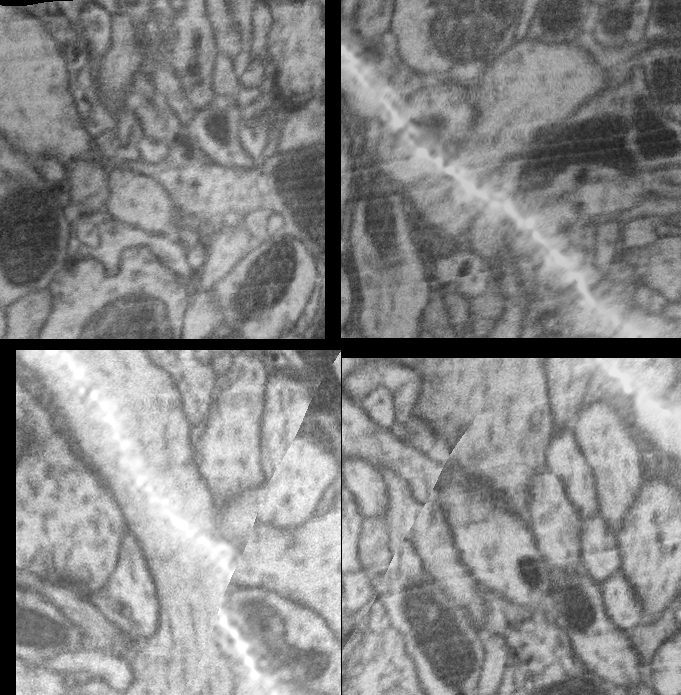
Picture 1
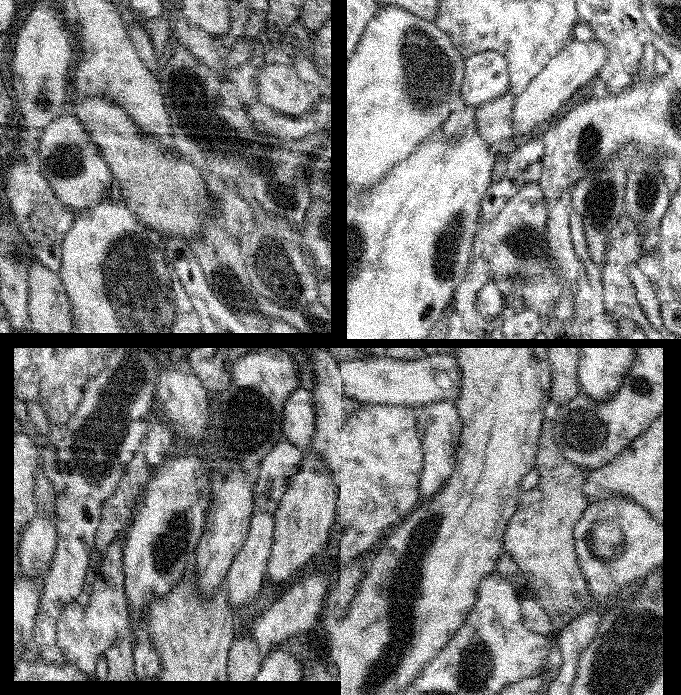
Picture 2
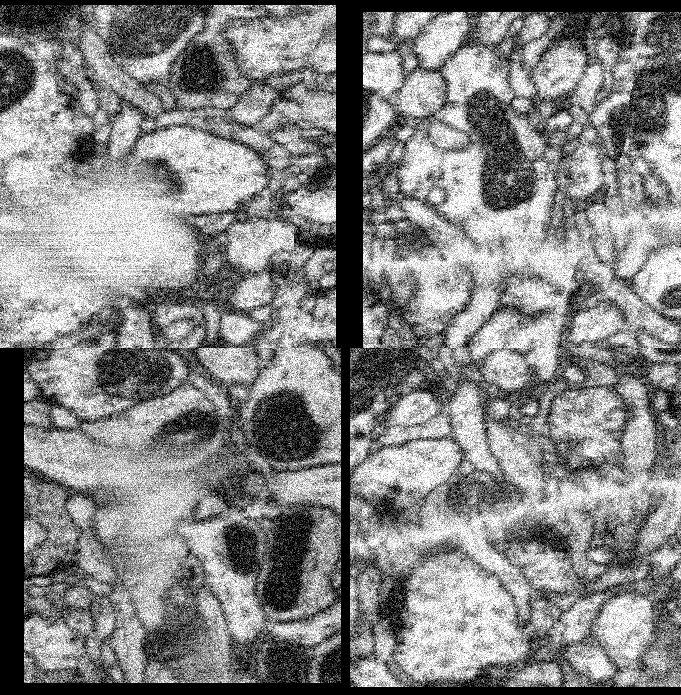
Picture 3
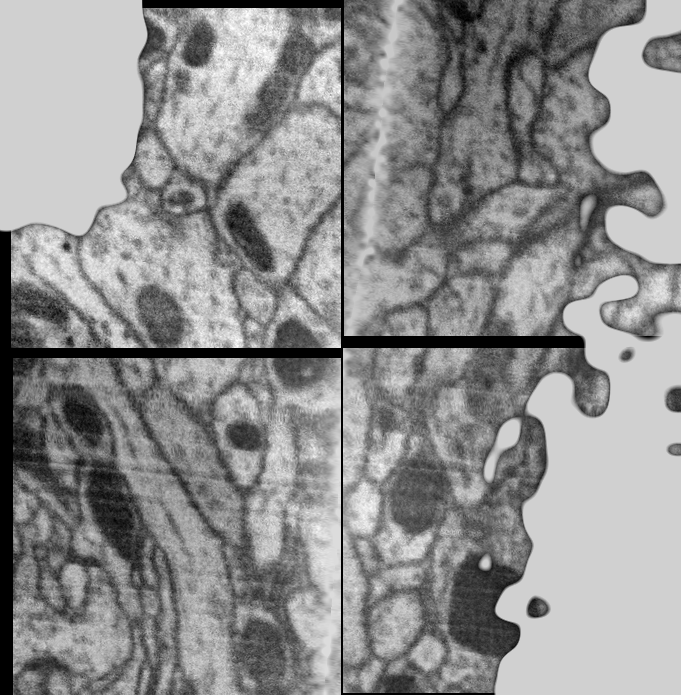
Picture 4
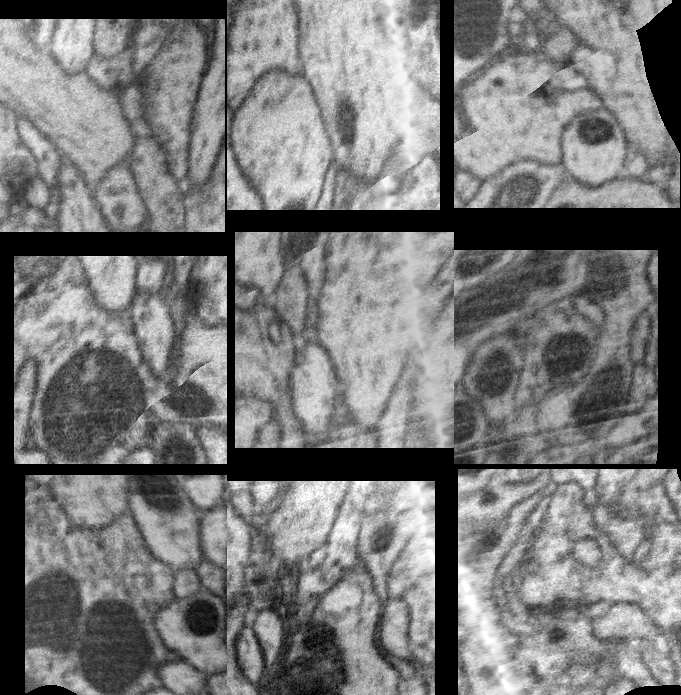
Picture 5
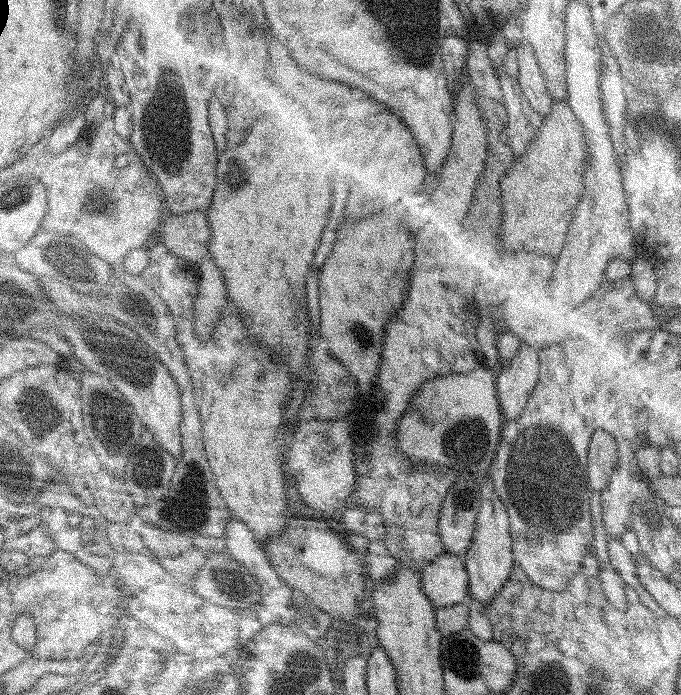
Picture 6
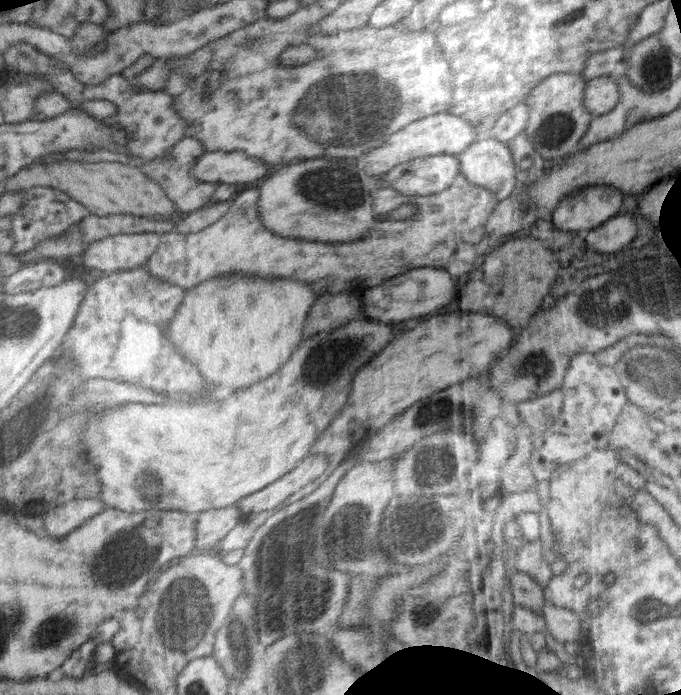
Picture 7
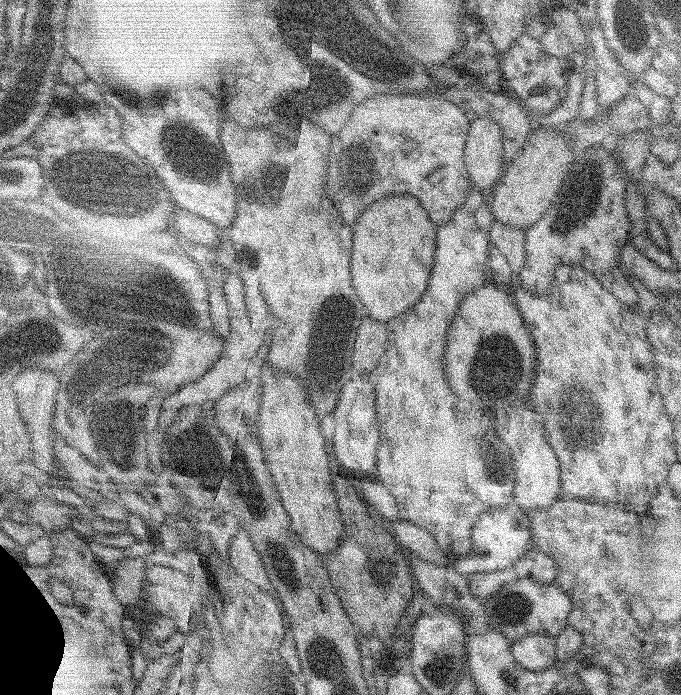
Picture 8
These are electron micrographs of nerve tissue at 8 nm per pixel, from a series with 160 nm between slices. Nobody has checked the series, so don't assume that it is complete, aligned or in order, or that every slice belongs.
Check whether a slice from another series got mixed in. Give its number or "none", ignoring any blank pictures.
3

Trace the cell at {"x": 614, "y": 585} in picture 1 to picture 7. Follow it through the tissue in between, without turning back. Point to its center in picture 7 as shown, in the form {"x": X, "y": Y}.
{"x": 489, "y": 162}

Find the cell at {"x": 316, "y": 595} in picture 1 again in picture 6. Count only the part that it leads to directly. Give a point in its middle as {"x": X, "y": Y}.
{"x": 361, "y": 285}

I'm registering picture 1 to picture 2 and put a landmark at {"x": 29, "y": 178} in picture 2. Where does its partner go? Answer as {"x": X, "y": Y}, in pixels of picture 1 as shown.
{"x": 359, "y": 105}

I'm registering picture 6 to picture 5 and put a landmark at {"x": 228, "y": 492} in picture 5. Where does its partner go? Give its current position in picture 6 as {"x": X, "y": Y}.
{"x": 383, "y": 532}

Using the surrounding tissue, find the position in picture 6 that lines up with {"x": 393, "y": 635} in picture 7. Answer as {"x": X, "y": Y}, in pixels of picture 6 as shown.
{"x": 13, "y": 382}

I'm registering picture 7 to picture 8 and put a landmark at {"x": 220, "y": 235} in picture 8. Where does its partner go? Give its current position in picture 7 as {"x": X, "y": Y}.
{"x": 219, "y": 519}

